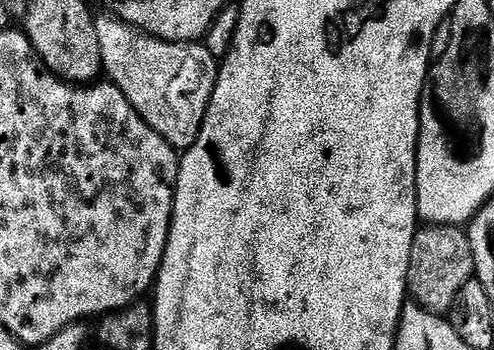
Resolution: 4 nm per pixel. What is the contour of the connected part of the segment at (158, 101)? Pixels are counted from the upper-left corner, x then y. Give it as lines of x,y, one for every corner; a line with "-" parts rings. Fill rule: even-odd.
112,16
96,18
98,32
98,48
102,48
103,73
107,81
113,82
130,100
132,107
146,120
154,132
158,132
172,145
177,152
188,150
198,140
198,132
202,128
202,120
206,116
206,108
210,104
210,96
214,92
218,60
210,56
210,52
200,42
164,42
160,38
152,38

